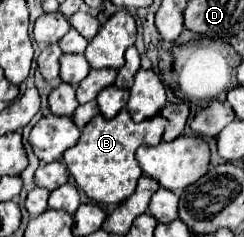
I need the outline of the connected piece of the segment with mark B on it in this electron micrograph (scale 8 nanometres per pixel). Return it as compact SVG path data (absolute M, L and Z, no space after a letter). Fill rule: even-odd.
M123 108L115 118L107 120L101 114L97 114L81 132L81 138L75 146L71 146L65 154L63 160L67 164L69 174L75 178L79 188L95 202L99 204L119 204L127 200L139 176L143 174L137 160L135 160L135 150L139 146L155 146L161 142L165 130L165 118L161 114L147 118L143 122L133 122L127 108ZM153 142L153 144L147 144Z

